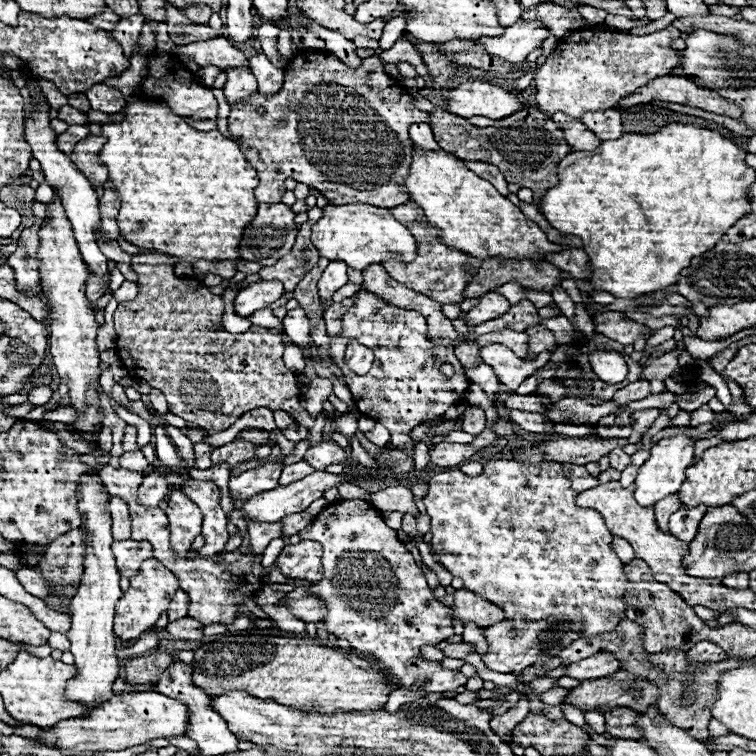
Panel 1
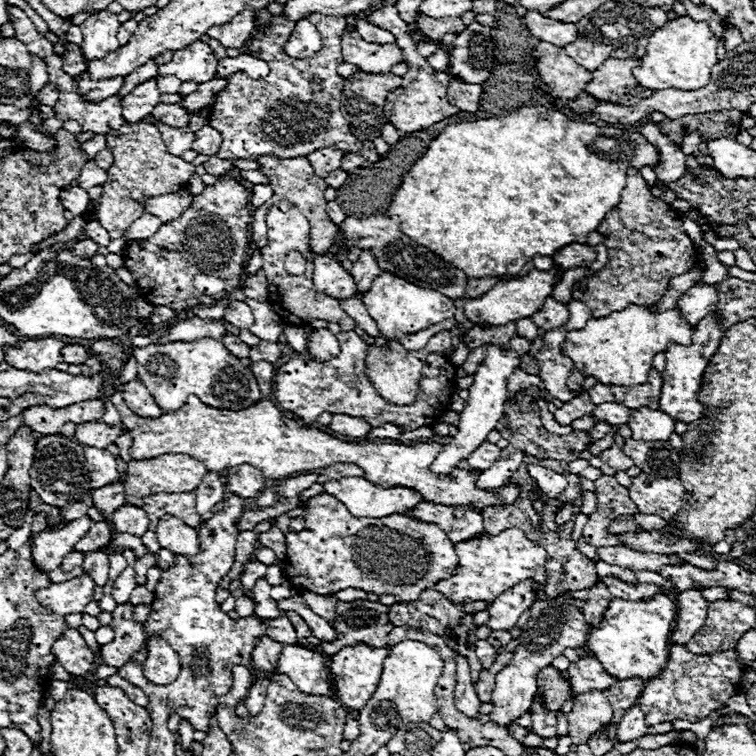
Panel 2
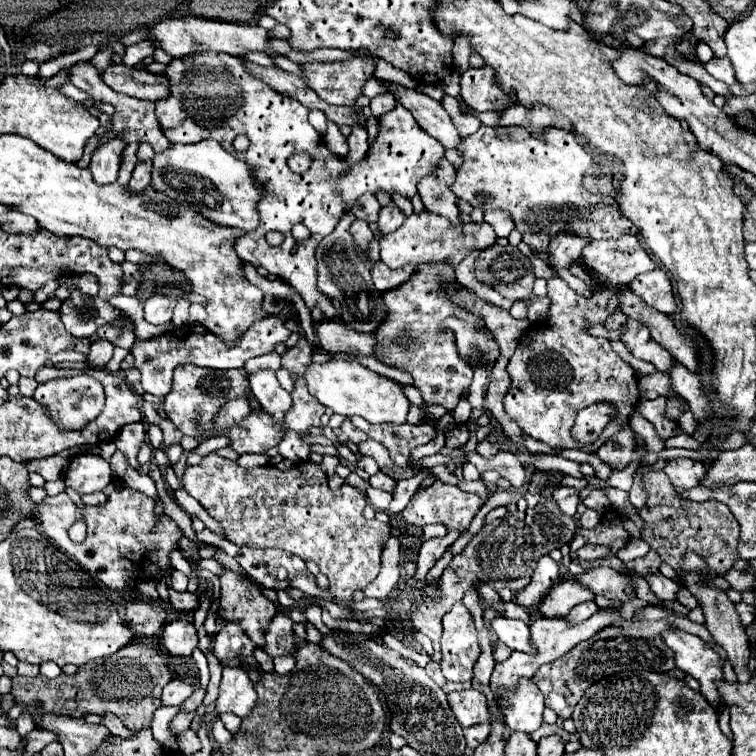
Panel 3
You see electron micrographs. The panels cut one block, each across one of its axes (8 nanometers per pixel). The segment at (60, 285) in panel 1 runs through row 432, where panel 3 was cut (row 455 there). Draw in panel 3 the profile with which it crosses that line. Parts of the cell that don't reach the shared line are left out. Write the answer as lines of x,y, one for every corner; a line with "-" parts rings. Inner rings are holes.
80,454
72,458
66,476
66,486
74,488
80,494
100,492
112,482
110,464
98,454

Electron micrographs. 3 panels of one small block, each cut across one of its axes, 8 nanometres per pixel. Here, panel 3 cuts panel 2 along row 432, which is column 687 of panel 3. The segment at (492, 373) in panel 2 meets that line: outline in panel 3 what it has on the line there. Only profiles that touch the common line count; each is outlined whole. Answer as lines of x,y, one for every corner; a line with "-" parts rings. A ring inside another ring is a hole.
678,456
678,458
670,458
662,468
662,472
670,478
674,488
694,488
704,478
706,466
698,460

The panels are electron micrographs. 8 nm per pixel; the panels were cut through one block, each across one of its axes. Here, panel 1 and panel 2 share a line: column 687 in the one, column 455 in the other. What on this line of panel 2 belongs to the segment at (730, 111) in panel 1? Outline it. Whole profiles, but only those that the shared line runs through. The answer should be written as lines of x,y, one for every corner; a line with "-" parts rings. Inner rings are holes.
458,78
450,80
448,102
456,104
464,112
476,112
478,110
480,94
482,94
482,86
480,84
466,84
466,82
458,80

